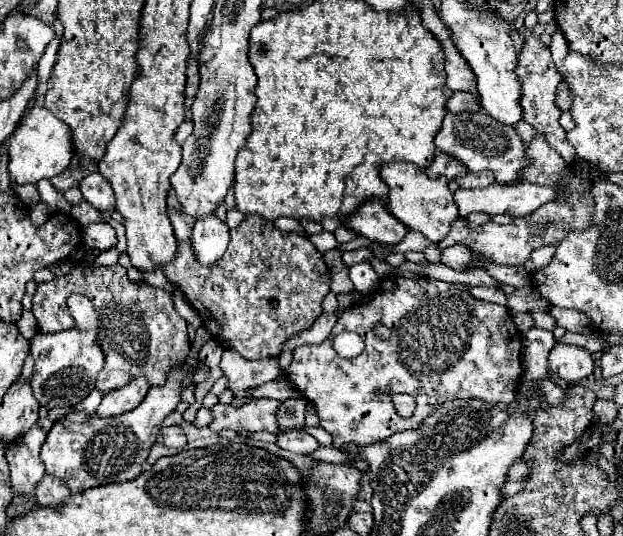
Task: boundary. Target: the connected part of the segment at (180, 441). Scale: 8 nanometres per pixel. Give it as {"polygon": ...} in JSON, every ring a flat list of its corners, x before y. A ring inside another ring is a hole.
{"polygon":[[179,426,163,428,161,434,163,434,163,440,165,440,165,446,169,446,169,448,183,448,187,444,187,438,185,438,185,434]]}

